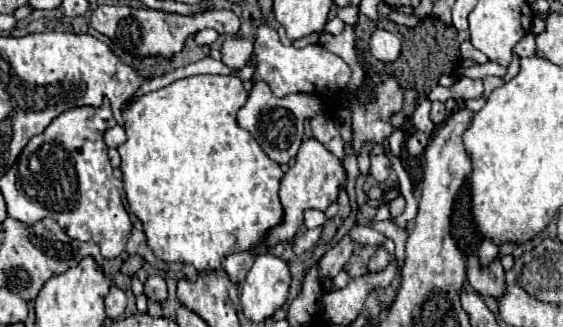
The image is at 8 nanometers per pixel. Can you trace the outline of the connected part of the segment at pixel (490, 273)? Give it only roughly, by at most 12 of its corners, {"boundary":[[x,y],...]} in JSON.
{"boundary":[[470,254],[466,276],[478,294],[498,298],[504,292],[500,260],[482,266]]}

